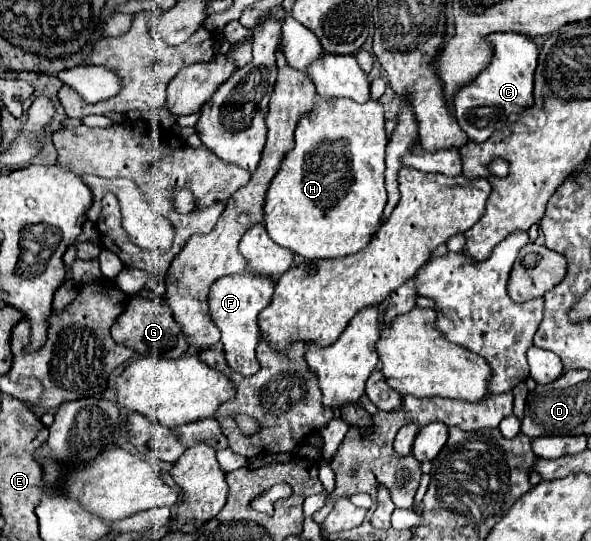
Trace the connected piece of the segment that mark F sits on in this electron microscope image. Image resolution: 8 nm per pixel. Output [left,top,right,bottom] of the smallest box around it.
[208,271,276,375]

